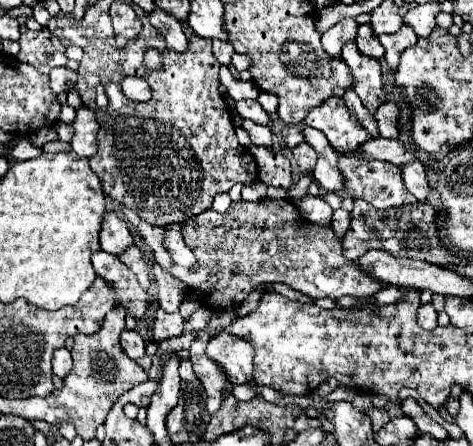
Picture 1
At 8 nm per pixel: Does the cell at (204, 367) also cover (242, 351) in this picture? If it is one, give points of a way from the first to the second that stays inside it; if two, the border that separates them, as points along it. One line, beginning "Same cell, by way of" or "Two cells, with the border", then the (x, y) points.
Two cells, with the border (217, 333), (215, 337), (209, 339), (206, 352), (211, 359), (214, 359), (217, 363), (221, 364), (221, 367), (224, 367), (230, 382)

